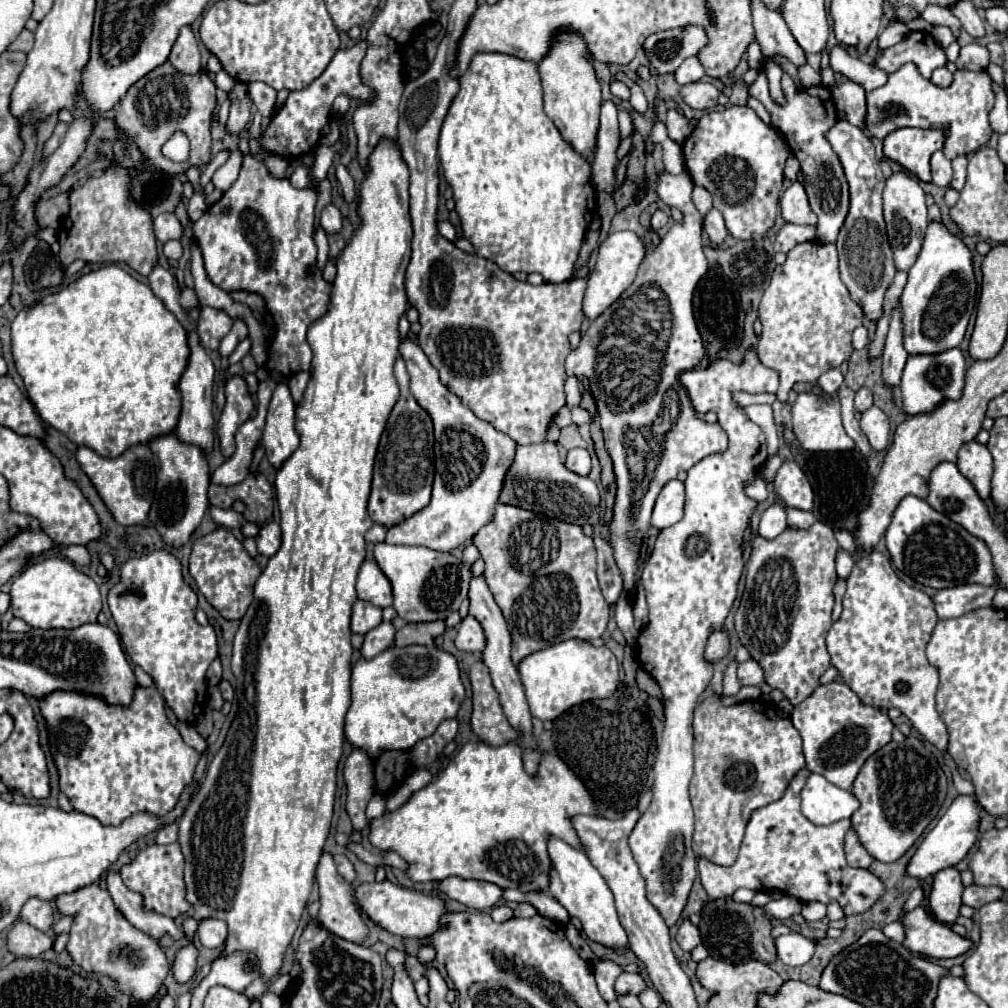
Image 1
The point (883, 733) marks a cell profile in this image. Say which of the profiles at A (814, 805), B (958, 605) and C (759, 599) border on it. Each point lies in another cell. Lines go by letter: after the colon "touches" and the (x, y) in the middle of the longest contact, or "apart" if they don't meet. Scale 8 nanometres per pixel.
A: touches (830, 781)
B: apart
C: touches (807, 696)

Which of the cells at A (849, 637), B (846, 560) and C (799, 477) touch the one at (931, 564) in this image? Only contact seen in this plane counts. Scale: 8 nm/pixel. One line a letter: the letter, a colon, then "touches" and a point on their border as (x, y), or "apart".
A: touches (892, 565)
B: apart
C: apart

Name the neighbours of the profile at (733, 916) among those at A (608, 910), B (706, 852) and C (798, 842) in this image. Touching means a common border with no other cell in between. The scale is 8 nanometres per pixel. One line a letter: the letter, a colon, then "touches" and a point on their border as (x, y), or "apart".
A: apart
B: apart
C: touches (720, 897)

